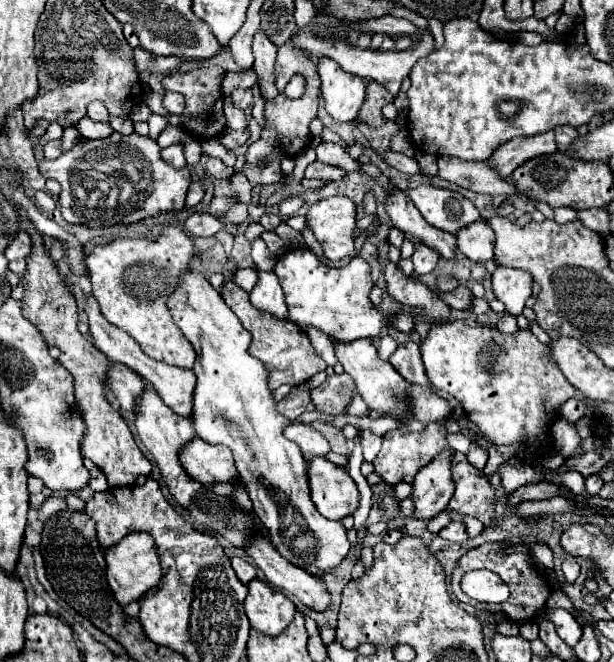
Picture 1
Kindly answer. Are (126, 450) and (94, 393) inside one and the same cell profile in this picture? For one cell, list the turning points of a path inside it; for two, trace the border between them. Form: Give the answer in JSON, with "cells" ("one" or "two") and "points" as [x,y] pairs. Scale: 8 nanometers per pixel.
{"cells":"one","points":[[122,442]]}

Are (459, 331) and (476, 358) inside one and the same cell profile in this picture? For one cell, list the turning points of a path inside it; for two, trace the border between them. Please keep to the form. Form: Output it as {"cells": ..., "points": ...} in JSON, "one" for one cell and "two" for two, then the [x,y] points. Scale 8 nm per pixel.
{"cells":"one","points":[[464,347]]}

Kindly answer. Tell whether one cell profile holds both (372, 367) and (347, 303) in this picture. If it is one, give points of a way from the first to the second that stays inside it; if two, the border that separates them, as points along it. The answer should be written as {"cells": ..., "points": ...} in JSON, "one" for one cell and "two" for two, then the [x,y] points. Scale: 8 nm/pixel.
{"cells":"two","points":[[332,340],[343,342],[355,341],[356,339],[373,340]]}

